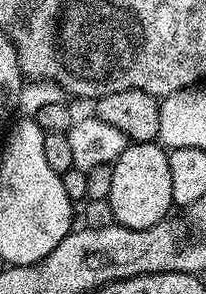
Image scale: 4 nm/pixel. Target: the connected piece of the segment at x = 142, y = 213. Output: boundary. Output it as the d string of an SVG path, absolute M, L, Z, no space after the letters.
M127 143L124 154L120 154L120 158L116 158L112 165L112 190L109 201L117 223L122 224L125 228L144 230L148 226L156 226L171 215L170 208L175 207L175 202L172 198L172 170L168 170L169 157L169 151L163 148L161 143Z

